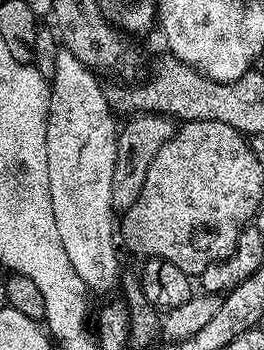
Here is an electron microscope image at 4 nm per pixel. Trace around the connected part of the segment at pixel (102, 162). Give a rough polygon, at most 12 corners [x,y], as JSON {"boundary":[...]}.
{"boundary":[[60,49],[49,80],[49,200],[92,291],[121,282],[116,111]]}

